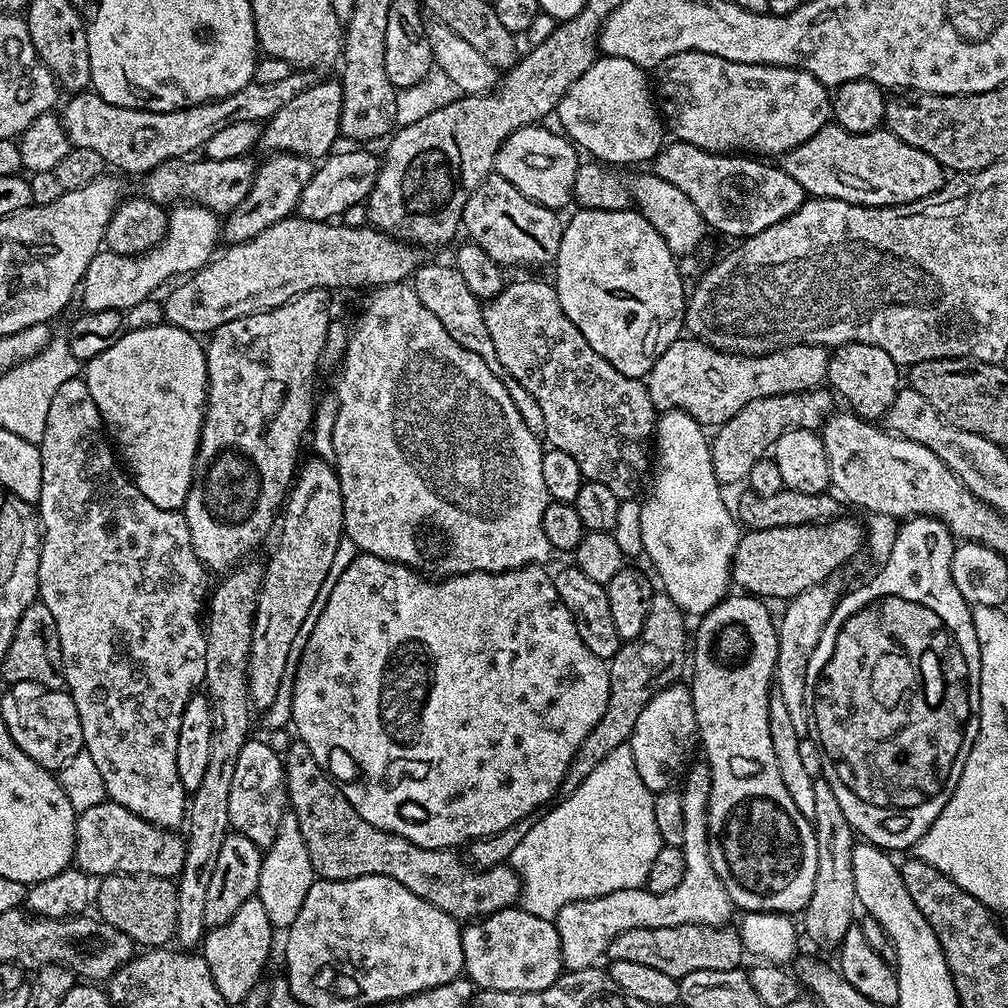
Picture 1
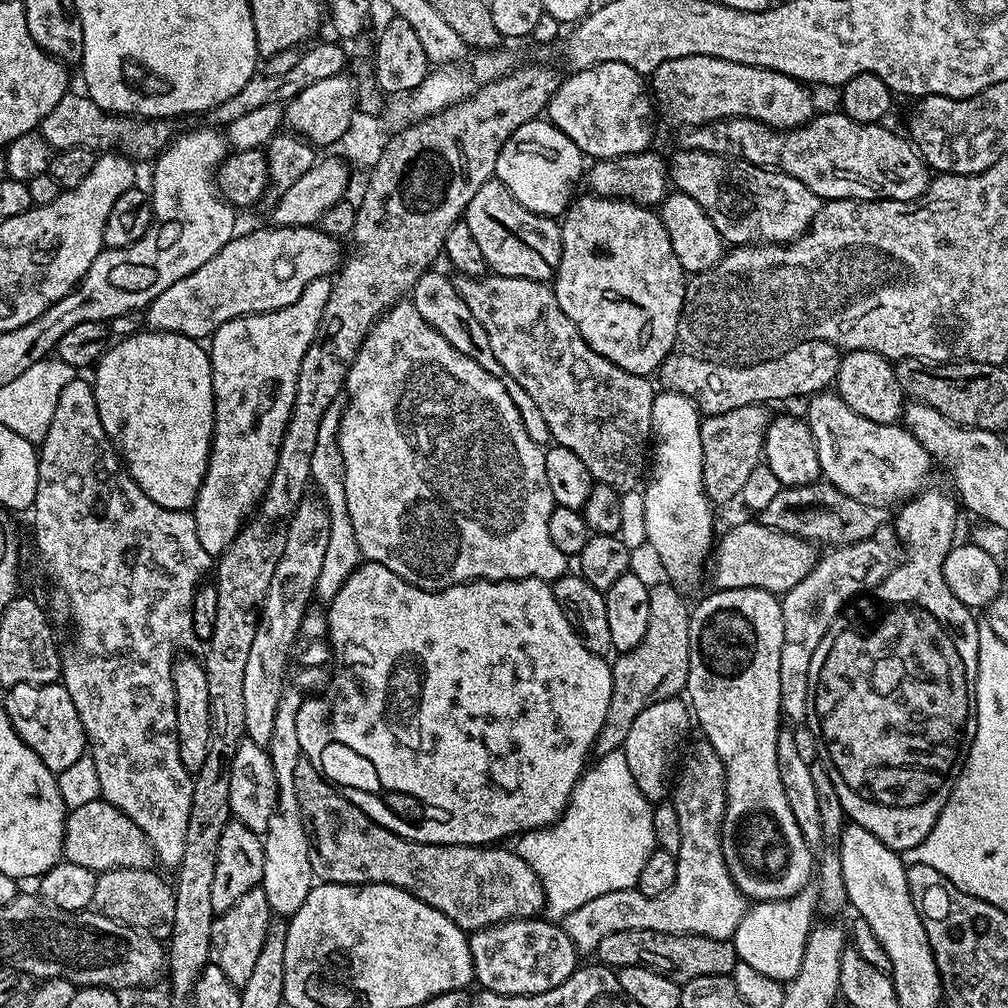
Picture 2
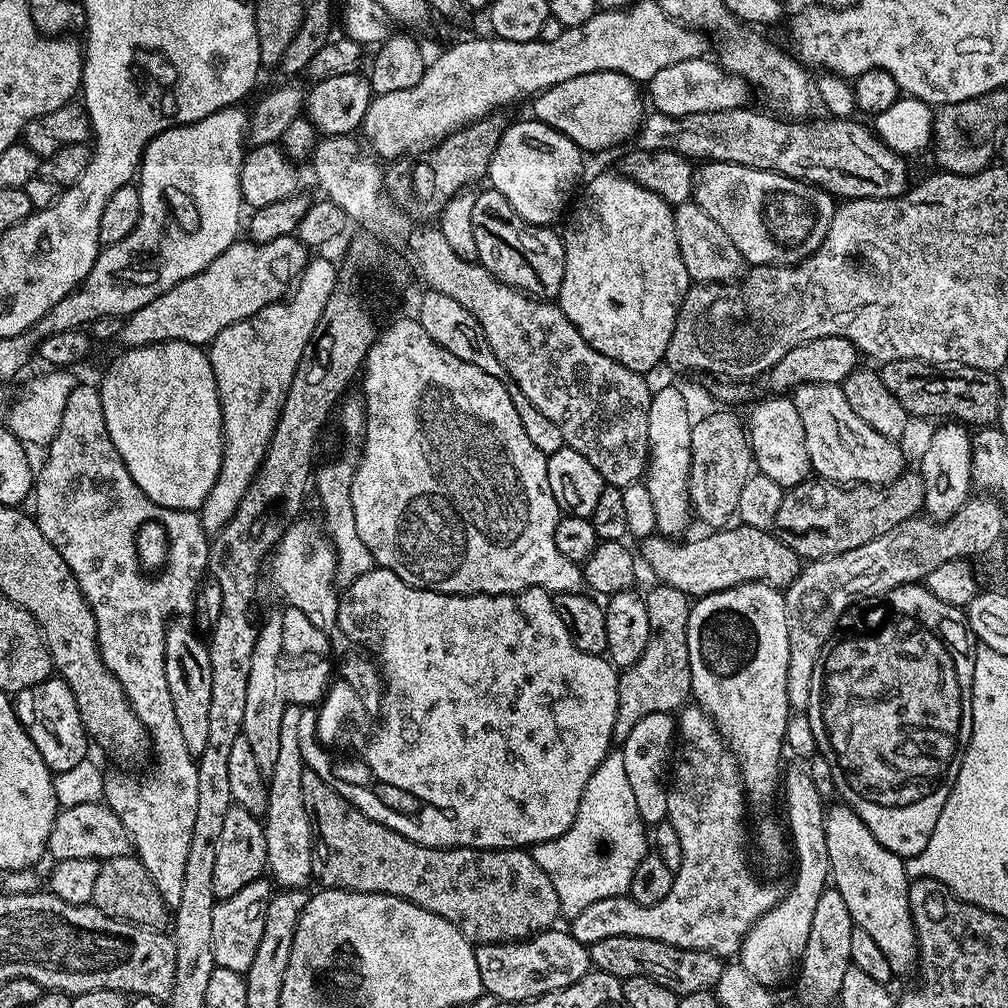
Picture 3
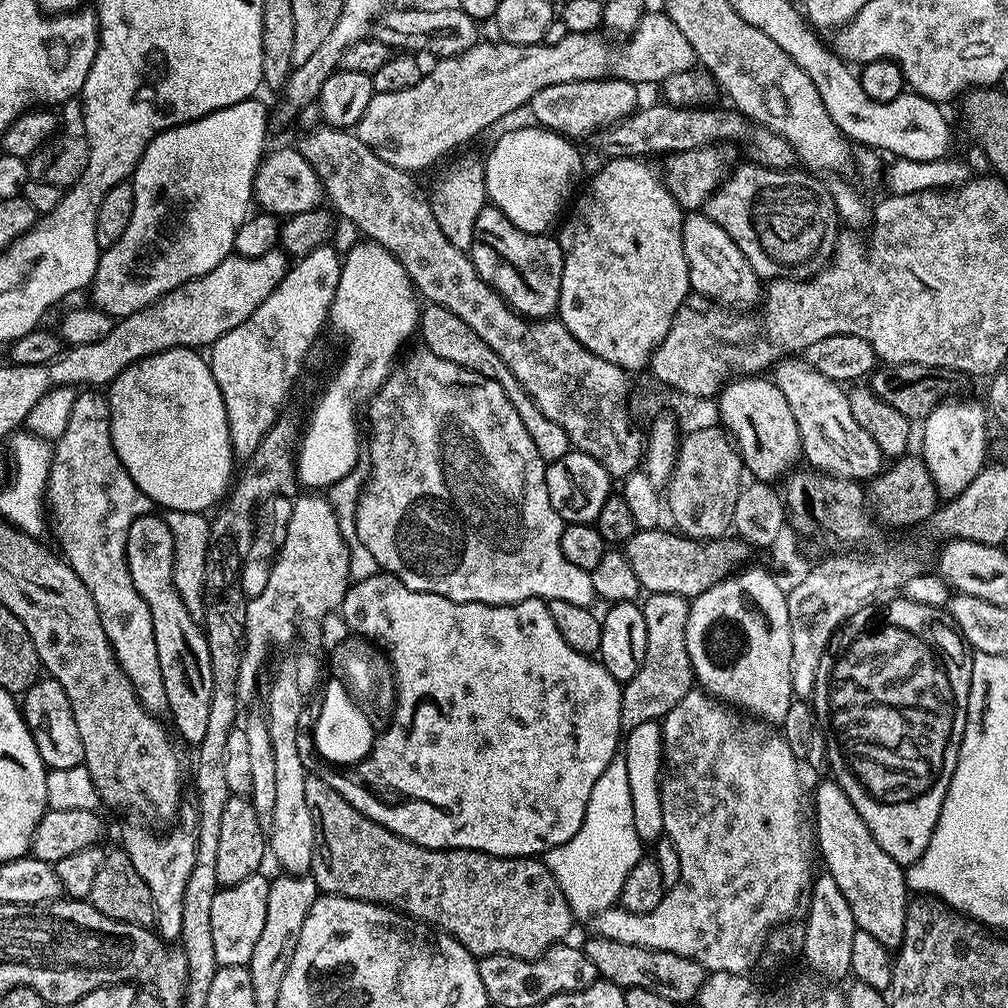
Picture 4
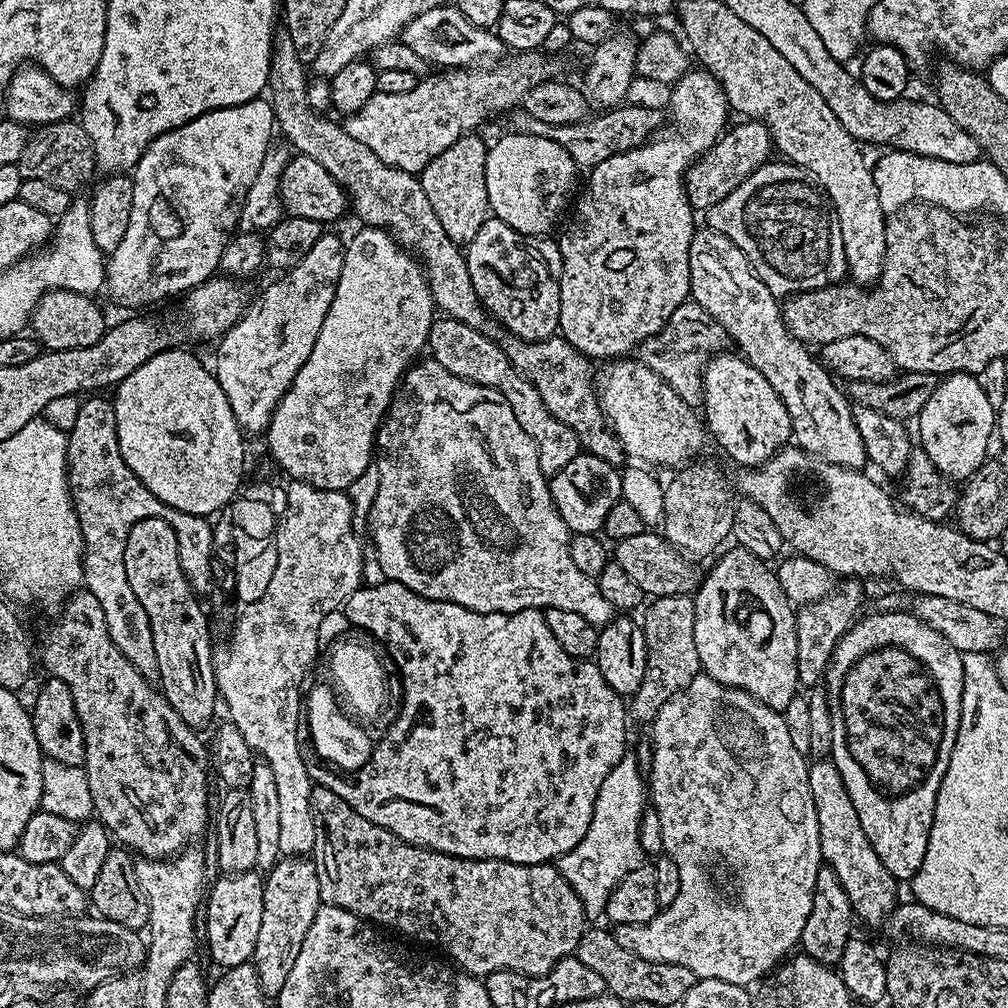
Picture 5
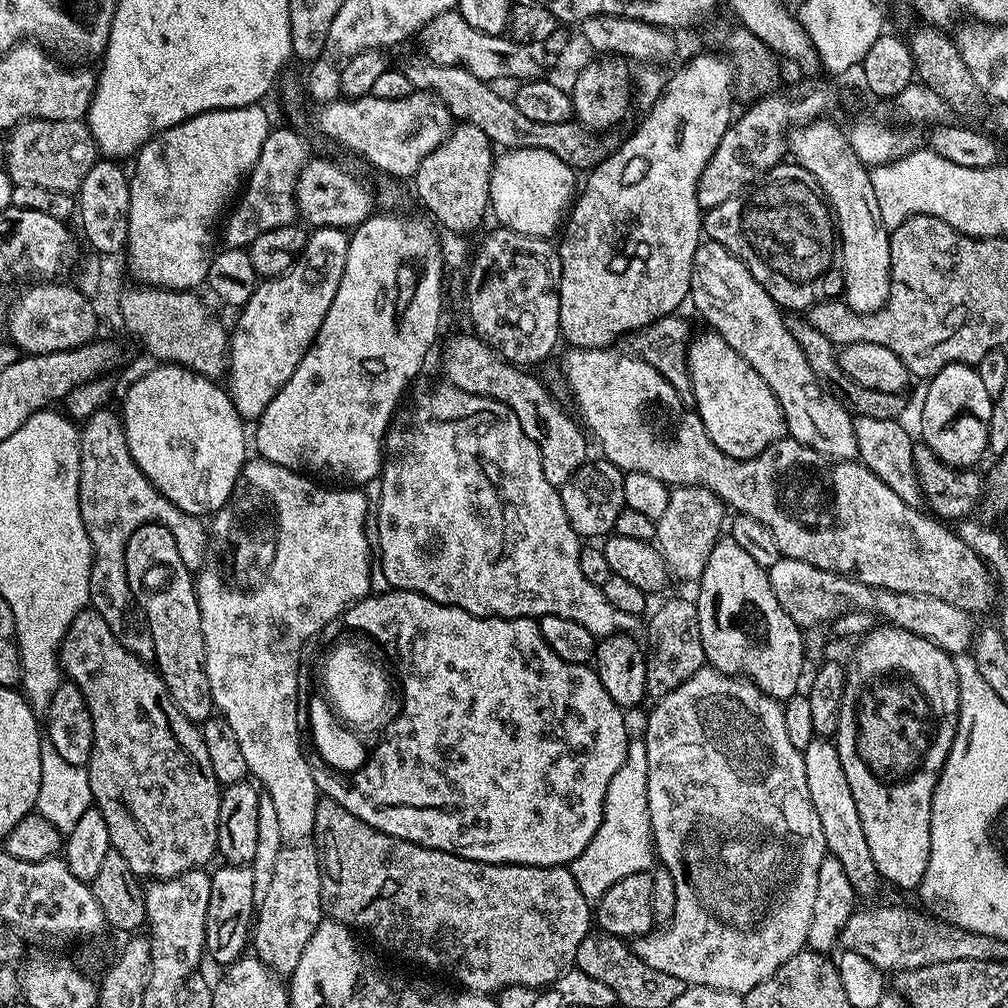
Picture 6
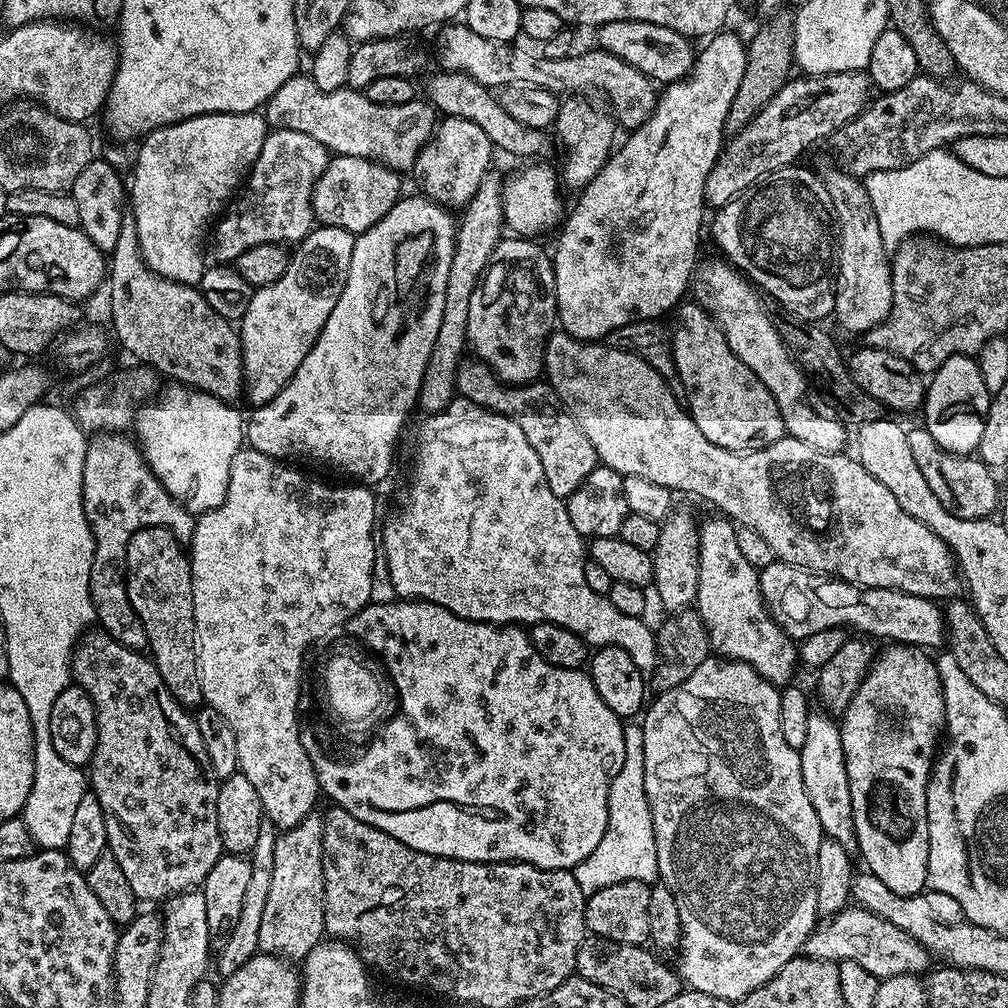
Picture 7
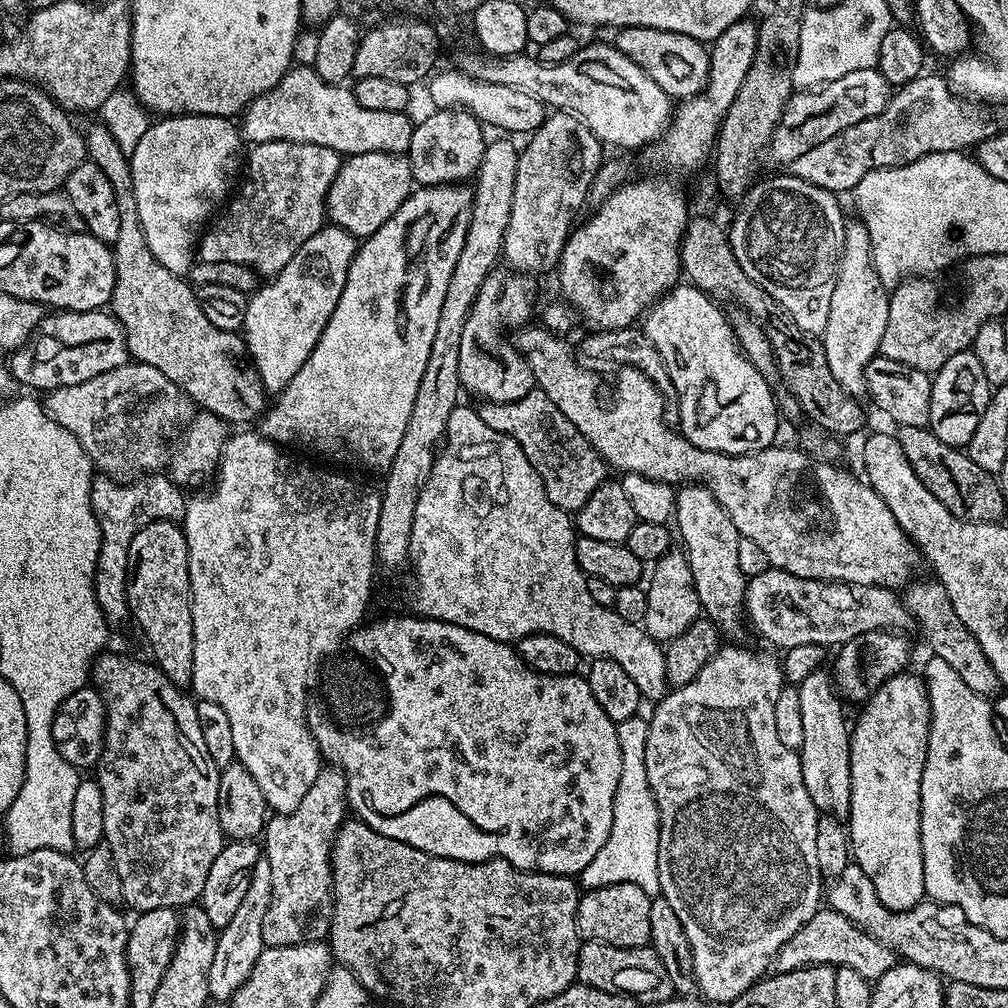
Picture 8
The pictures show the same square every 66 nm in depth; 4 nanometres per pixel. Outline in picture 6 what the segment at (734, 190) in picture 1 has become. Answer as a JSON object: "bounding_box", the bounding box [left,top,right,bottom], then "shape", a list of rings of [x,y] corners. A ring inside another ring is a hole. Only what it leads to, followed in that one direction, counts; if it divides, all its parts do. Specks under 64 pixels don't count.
{"bounding_box":[702,162,844,310],"shape":[[[781,162],[774,165],[766,175],[758,177],[749,188],[739,192],[734,198],[726,198],[726,202],[722,202],[722,206],[714,206],[713,208],[707,209],[702,216],[702,232],[707,239],[726,246],[726,250],[730,250],[730,254],[737,256],[750,270],[750,274],[754,274],[754,278],[768,291],[772,301],[781,309],[801,308],[801,310],[807,310],[815,304],[821,304],[822,301],[829,298],[839,297],[841,293],[843,293],[844,273],[838,267],[838,233],[836,231],[832,209],[829,208],[828,200],[824,197],[822,186],[818,186],[814,174],[807,172],[807,170],[798,163]]]}

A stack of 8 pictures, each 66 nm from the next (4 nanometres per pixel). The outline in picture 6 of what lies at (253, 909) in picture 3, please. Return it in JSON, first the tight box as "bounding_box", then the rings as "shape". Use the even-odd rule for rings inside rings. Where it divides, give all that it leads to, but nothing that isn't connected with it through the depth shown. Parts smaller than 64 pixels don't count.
{"bounding_box":[204,863,258,966],"shape":[[[229,863],[223,867],[211,873],[212,893],[210,906],[206,906],[204,947],[209,957],[213,956],[220,966],[227,966],[245,955],[258,905],[254,900],[254,874],[251,867]]]}

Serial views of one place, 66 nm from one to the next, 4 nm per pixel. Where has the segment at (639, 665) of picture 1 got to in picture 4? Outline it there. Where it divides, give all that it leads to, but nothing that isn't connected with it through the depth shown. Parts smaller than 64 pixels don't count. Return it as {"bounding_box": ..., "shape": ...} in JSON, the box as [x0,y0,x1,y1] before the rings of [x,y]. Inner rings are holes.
{"bounding_box":[620,592,694,733],"shape":[[[654,592],[647,599],[642,604],[648,635],[646,658],[638,674],[627,680],[622,688],[620,726],[625,733],[634,730],[634,726],[642,726],[642,722],[663,721],[664,715],[674,710],[674,706],[678,706],[678,702],[682,702],[682,698],[694,688],[692,663],[686,648],[689,597]]]}

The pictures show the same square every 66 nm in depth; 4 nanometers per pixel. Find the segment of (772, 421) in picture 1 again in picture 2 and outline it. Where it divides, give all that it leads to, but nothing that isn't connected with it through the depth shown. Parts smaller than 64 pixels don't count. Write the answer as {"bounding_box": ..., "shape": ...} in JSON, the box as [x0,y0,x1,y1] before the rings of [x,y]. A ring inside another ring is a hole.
{"bounding_box":[701,404,774,506],"shape":[[[751,404],[750,406],[738,406],[738,410],[726,410],[722,414],[705,415],[701,419],[702,482],[705,494],[713,505],[719,506],[719,504],[726,503],[727,500],[735,501],[739,497],[742,486],[746,486],[746,478],[753,472],[754,466],[762,463],[766,430],[774,419],[773,413],[770,414],[768,411],[765,405]]]}

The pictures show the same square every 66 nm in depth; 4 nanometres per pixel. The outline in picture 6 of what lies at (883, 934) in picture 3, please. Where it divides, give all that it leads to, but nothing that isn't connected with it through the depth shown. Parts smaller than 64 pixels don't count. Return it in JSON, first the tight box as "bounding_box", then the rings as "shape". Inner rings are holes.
{"bounding_box":[802,738,882,897],"shape":[[[813,738],[810,746],[802,751],[806,762],[806,786],[810,789],[810,802],[814,802],[818,822],[822,822],[827,855],[842,862],[857,897],[872,896],[882,885],[882,877],[870,858],[870,846],[866,846],[866,834],[862,834],[862,818],[858,818],[858,806],[854,806],[850,782],[846,782],[846,770],[842,770],[836,745],[828,738]]]}

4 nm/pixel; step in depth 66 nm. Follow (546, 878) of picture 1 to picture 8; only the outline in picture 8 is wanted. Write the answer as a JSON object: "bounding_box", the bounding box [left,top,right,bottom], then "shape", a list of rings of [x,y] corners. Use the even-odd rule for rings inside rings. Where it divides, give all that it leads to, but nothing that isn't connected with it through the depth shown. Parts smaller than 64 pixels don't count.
{"bounding_box":[578,714,662,898],"shape":[[[637,714],[616,725],[618,746],[622,750],[622,775],[618,778],[618,790],[614,794],[614,822],[610,826],[610,834],[602,850],[598,850],[590,866],[586,866],[578,874],[581,889],[601,888],[618,882],[634,882],[634,886],[642,886],[648,896],[655,898],[661,895],[662,866],[658,862],[660,811],[650,790],[650,778],[646,778],[648,720],[642,717],[643,715]]]}

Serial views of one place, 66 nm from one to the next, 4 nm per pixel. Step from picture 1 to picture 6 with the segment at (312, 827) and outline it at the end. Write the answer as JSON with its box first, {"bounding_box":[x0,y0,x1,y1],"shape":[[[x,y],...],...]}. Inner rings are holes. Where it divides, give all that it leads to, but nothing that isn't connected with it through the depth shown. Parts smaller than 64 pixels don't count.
{"bounding_box":[314,798,594,994],"shape":[[[327,798],[316,801],[314,810],[314,847],[320,855],[320,907],[323,915],[339,924],[347,924],[353,930],[361,933],[369,932],[382,947],[412,964],[421,964],[424,968],[433,968],[436,972],[445,972],[457,980],[461,989],[470,992],[485,994],[498,994],[503,988],[510,986],[526,986],[527,988],[547,988],[559,976],[563,976],[569,968],[573,967],[578,954],[578,946],[582,946],[582,938],[586,938],[594,924],[594,908],[588,899],[578,890],[578,882],[574,882],[571,867],[557,866],[543,868],[529,864],[483,864],[477,860],[467,860],[442,850],[423,848],[402,838],[394,838],[350,814],[346,806]]]}

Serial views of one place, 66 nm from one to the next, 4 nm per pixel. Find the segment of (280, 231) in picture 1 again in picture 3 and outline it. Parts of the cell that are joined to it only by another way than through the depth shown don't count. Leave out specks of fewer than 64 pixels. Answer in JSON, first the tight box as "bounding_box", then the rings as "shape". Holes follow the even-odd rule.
{"bounding_box":[118,235,309,349],"shape":[[[295,235],[279,236],[274,238],[274,242],[265,244],[254,244],[247,238],[237,239],[236,243],[222,250],[222,254],[218,254],[218,258],[210,262],[210,266],[178,282],[178,286],[158,294],[154,302],[146,302],[146,306],[129,314],[118,337],[119,343],[124,343],[125,349],[164,344],[168,340],[190,342],[201,346],[211,345],[212,339],[222,330],[226,330],[226,326],[234,326],[234,322],[250,318],[258,314],[258,310],[271,304],[279,304],[285,299],[293,285],[303,277],[304,268],[308,265],[309,259],[309,249],[305,248],[304,243]]]}

